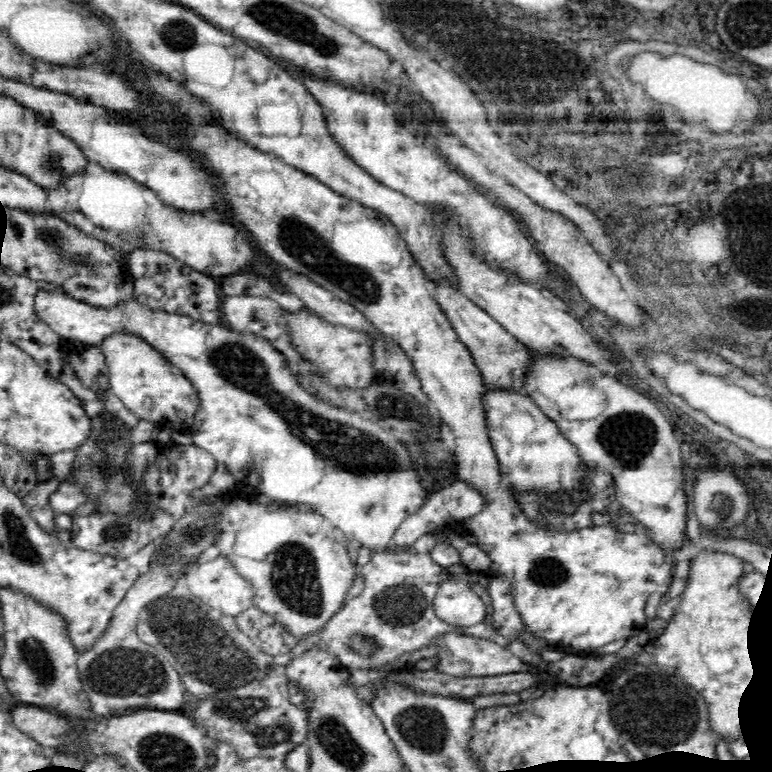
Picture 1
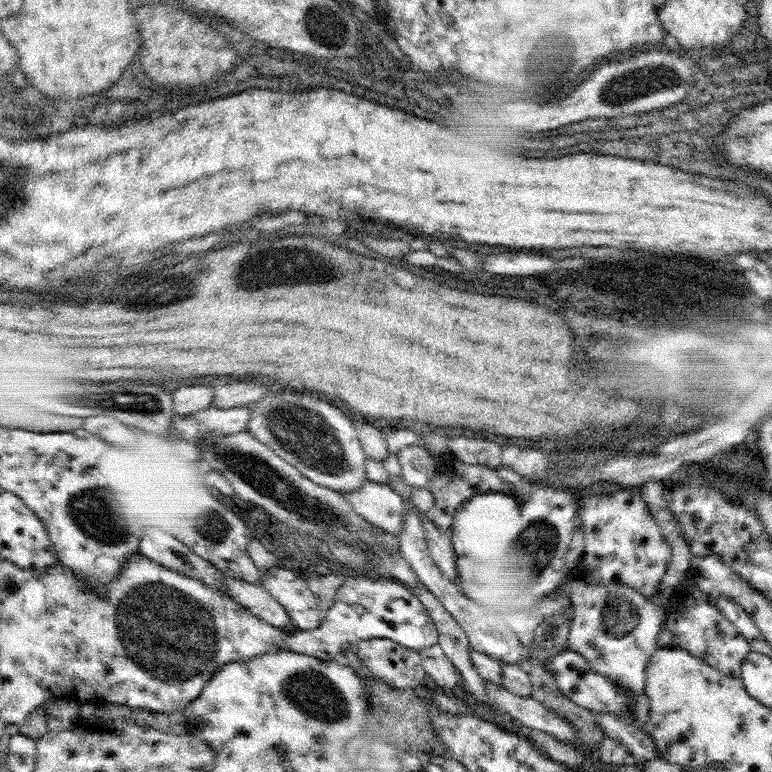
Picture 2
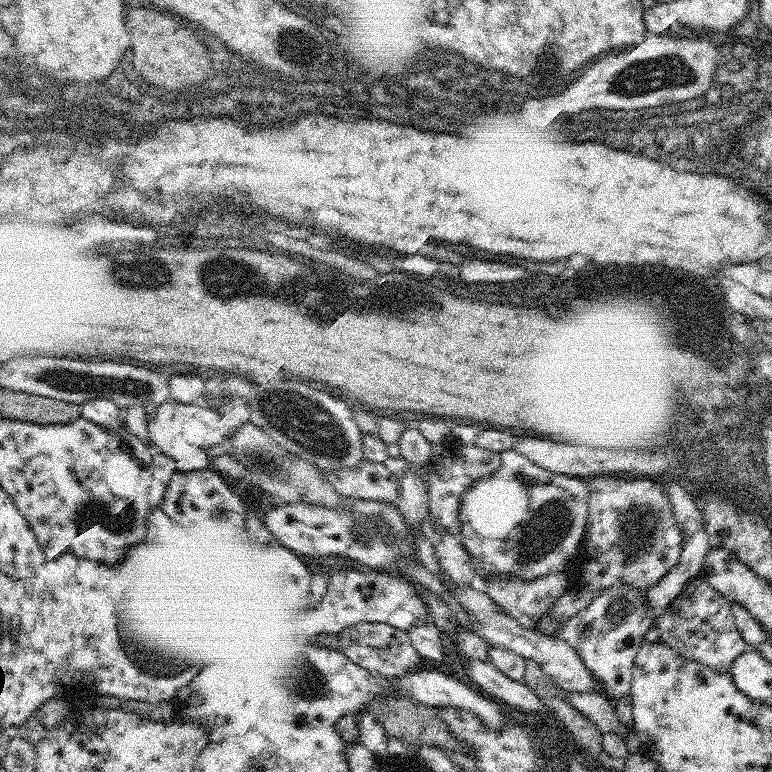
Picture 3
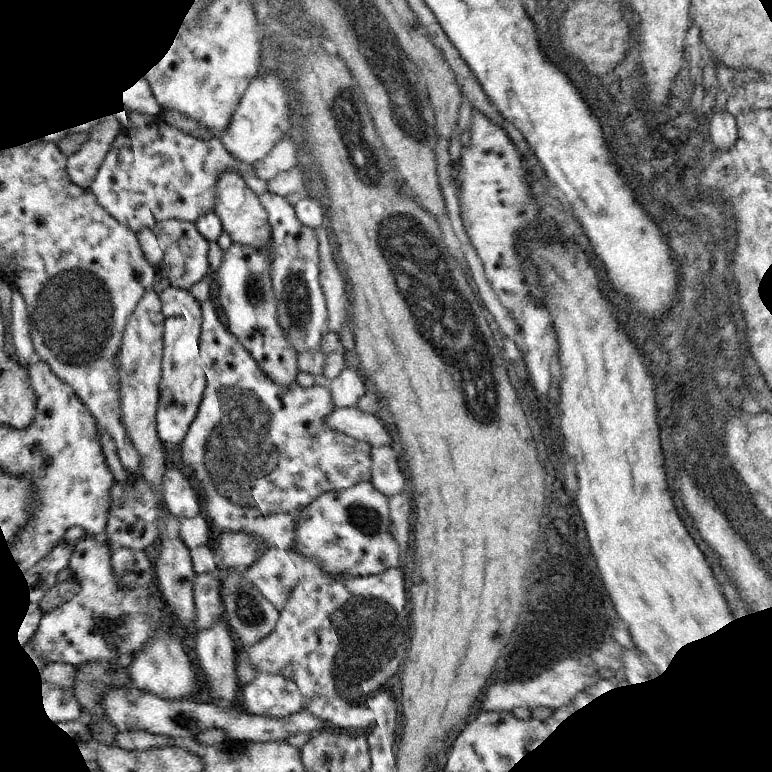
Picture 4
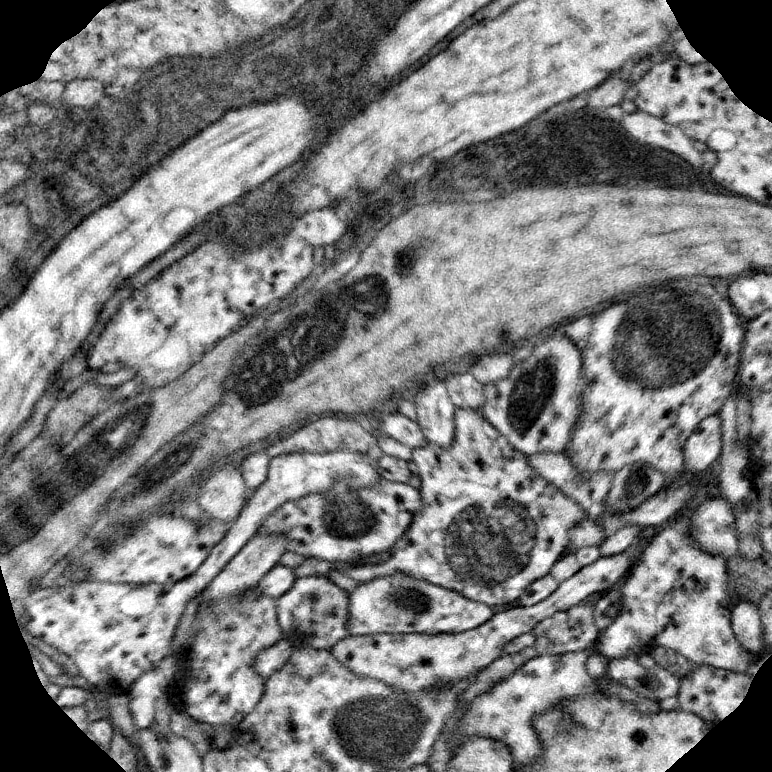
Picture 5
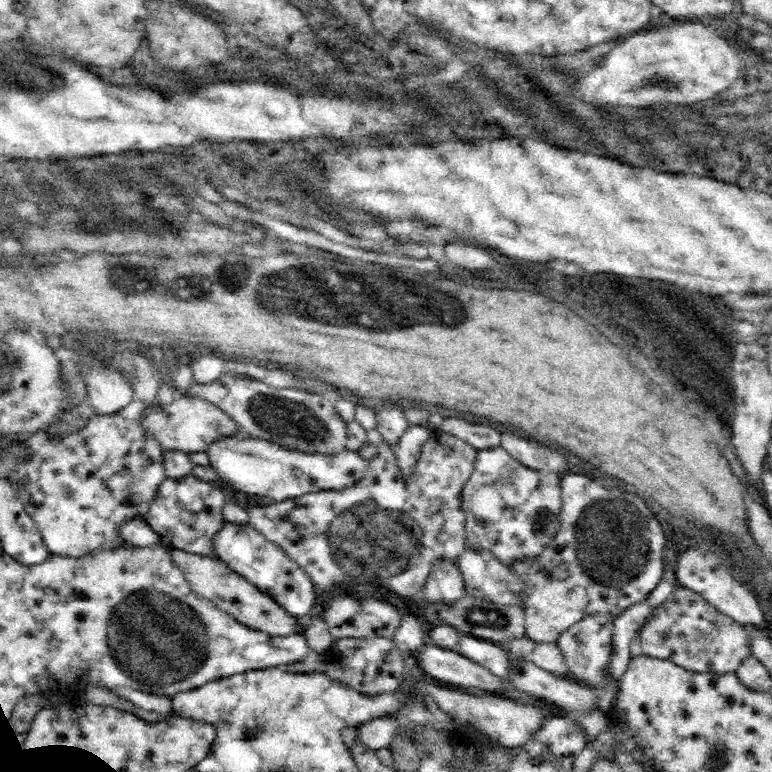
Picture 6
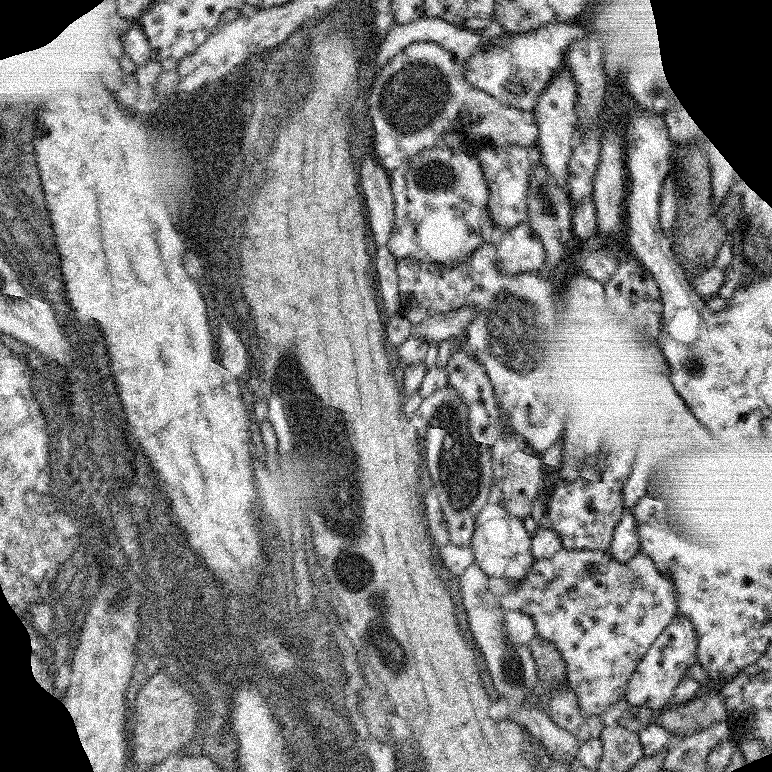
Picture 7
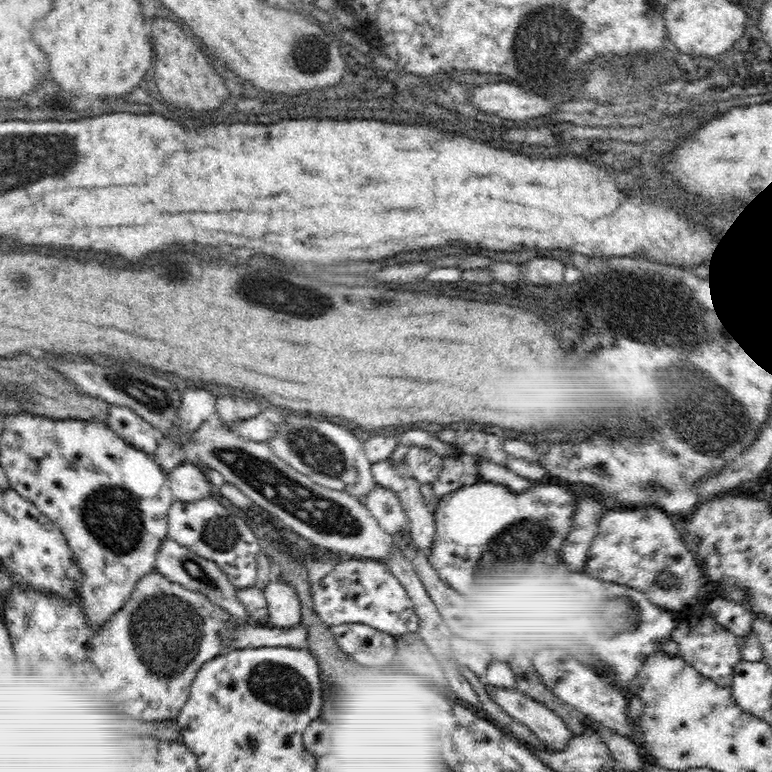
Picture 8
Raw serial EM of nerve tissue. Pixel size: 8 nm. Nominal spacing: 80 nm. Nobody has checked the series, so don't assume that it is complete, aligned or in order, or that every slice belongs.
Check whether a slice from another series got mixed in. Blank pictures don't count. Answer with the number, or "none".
1

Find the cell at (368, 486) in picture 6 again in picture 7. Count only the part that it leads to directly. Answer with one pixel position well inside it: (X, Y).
(515, 336)

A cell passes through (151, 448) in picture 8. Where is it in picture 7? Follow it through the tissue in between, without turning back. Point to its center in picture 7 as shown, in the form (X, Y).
(519, 629)

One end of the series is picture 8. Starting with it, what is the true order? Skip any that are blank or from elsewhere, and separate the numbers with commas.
8, 2, 3, 7, 6, 4, 5

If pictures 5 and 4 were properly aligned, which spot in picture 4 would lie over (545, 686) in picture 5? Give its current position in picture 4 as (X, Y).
(78, 482)

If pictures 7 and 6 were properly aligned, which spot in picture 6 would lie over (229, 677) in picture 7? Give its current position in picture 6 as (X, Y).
(188, 121)

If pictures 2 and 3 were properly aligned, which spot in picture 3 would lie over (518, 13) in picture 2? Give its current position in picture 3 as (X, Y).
(520, 10)

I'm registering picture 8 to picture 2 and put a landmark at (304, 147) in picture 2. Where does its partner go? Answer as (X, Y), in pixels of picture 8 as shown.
(286, 178)

